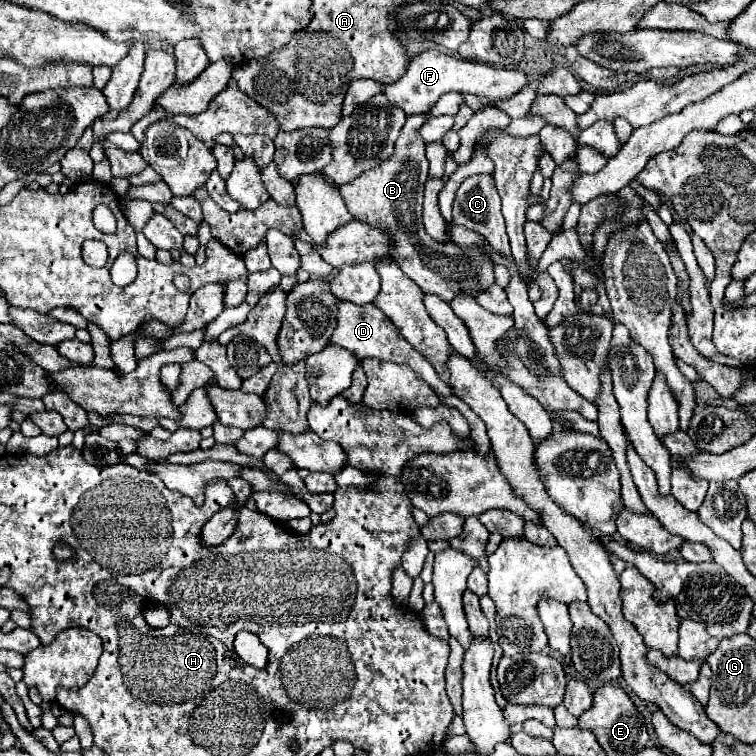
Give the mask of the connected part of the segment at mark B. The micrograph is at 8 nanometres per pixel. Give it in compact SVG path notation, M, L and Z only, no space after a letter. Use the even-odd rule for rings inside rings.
M426 114L406 116L406 124L400 130L394 146L394 154L376 168L362 172L352 182L340 186L340 194L354 218L384 224L384 228L396 236L396 248L392 248L390 256L400 256L400 268L408 278L412 278L426 294L436 294L444 302L452 302L456 294L476 294L490 288L494 284L494 264L478 246L464 250L454 242L440 244L432 240L422 228L418 232L418 224L422 224L424 182L428 178L428 160L424 154L426 142L420 136L424 122Z

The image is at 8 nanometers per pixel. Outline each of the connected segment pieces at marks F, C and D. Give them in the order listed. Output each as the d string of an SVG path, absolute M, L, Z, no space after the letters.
M422 52L416 58L412 58L412 62L408 64L406 72L400 76L398 82L388 84L384 88L384 94L394 104L400 104L400 108L408 114L408 112L428 112L446 92L468 92L488 100L502 100L518 94L528 82L530 78L520 70L492 68L488 64L454 58L442 52Z
M478 174L478 176L470 176L466 178L458 192L456 192L456 200L454 200L454 208L452 208L452 216L454 222L458 226L464 226L468 230L480 232L482 236L486 236L486 240L490 242L490 246L504 254L506 258L510 256L510 244L508 244L508 234L506 234L506 226L504 226L504 216L500 212L500 196L496 192L496 184L492 180L492 176L488 174Z
M338 300L338 326L330 338L332 344L338 344L346 350L350 350L352 354L356 354L358 358L378 358L384 362L396 362L396 364L408 364L412 368L416 368L416 372L420 372L420 378L430 384L434 388L436 394L442 396L450 396L450 386L444 384L436 372L432 372L432 366L420 356L420 352L416 352L402 336L400 330L390 322L388 316L384 316L384 312L380 308L376 308L374 304L368 306L356 306L348 300Z

